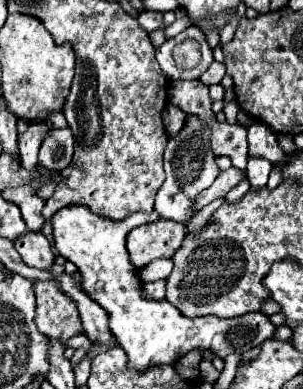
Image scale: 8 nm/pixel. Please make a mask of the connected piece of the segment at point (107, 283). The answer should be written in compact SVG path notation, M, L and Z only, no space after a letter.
M68 205L50 219L56 251L78 267L84 277L84 291L108 311L110 331L126 351L128 367L146 371L156 365L174 365L192 349L212 351L216 357L224 359L230 353L240 355L270 339L274 335L274 325L260 311L234 319L220 319L216 315L184 317L172 303L148 301L140 295L142 281L136 277L136 269L128 259L126 237L134 227L156 219L158 213L154 211L152 215L130 215L122 221L112 221L94 215L86 205Z

